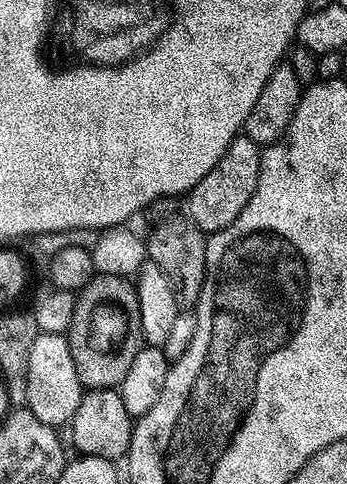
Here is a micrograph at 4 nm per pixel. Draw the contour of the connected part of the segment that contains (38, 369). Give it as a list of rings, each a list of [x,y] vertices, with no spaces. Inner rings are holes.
[[[39,333],[29,350],[27,365],[27,406],[33,416],[37,416],[37,420],[46,426],[66,427],[77,412],[84,393],[85,387],[77,376],[66,334]]]

